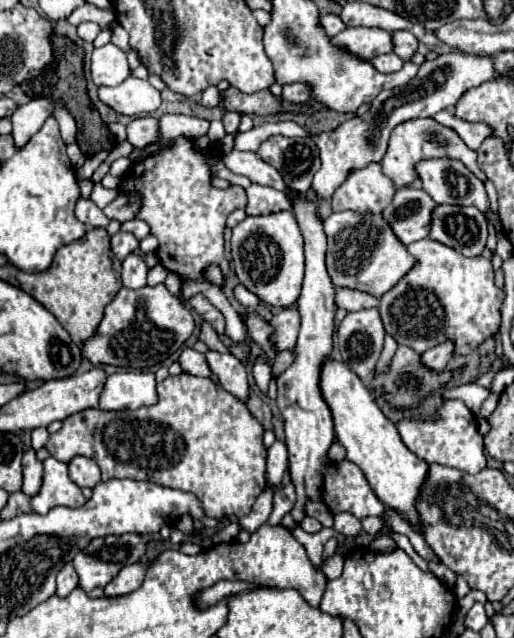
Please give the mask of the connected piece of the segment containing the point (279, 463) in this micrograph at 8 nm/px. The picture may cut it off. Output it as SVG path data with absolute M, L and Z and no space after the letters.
M275 441L267 453L267 483L279 489L285 469L287 469L287 447L285 443Z

